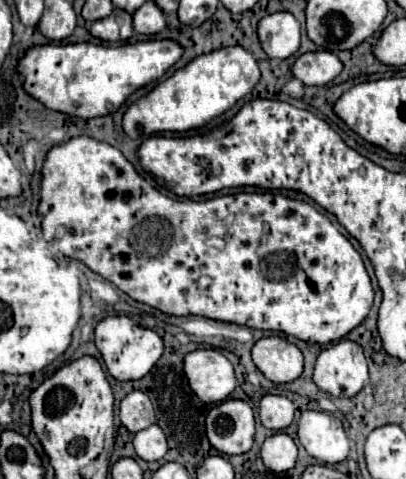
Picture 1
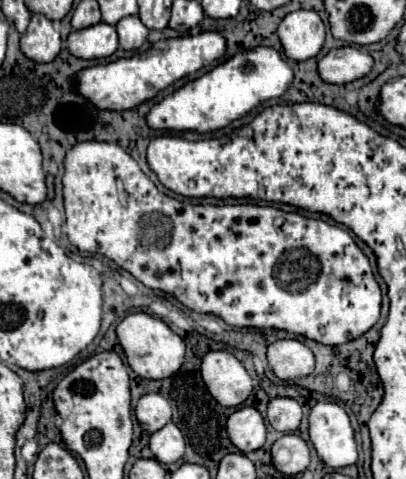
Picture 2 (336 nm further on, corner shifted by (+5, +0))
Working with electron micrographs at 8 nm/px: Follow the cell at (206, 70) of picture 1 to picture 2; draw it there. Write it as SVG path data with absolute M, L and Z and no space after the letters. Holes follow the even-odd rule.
M258 46L254 50L238 52L234 58L166 96L162 102L152 106L146 120L154 130L194 130L202 134L214 132L242 118L258 104L282 96L290 88L292 80L294 72L288 62L282 60L280 52L274 48Z

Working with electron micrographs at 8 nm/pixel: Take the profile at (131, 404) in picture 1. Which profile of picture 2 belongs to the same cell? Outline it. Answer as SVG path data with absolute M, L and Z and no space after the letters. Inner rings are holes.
M144 394L136 404L136 418L146 432L158 432L172 420L172 408L160 394Z

